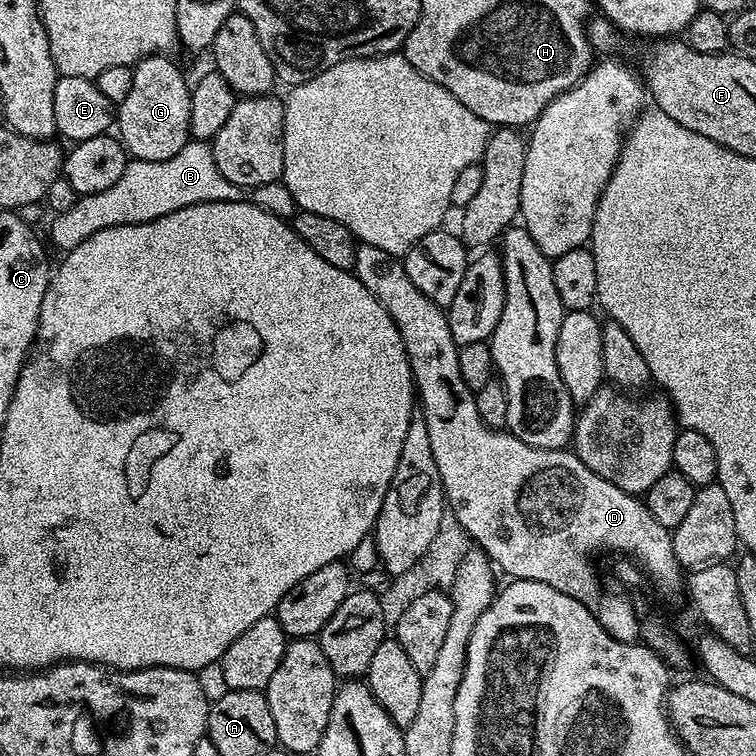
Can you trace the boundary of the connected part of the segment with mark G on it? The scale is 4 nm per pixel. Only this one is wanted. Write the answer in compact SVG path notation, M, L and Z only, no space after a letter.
M168 54L143 56L136 61L132 68L132 81L130 82L130 94L118 106L118 139L127 150L133 160L145 160L146 162L166 162L166 158L174 158L182 146L186 146L191 137L190 130L190 98L192 89L190 80L180 73L178 65L172 61Z

